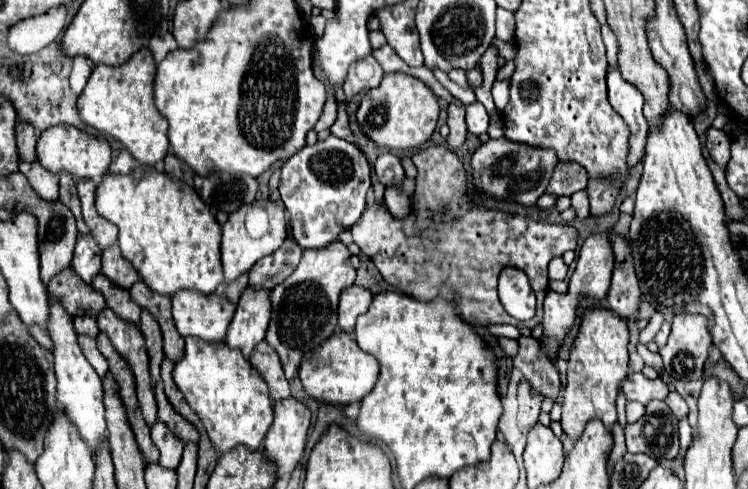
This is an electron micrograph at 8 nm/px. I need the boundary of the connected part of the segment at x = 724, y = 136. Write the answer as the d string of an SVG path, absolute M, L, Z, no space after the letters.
M710 127L708 129L706 147L710 151L710 157L724 169L726 163L728 163L728 159L730 159L730 137L728 137L728 133Z

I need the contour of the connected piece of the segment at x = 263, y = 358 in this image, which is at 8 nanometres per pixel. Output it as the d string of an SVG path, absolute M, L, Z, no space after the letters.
M266 341L256 345L256 349L252 351L252 357L250 357L250 363L266 379L272 401L290 397L290 387L288 387L288 379L284 377L284 369L280 365L280 357Z

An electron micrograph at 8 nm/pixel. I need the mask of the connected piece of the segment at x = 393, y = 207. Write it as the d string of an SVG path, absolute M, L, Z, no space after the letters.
M404 179L400 185L390 185L386 187L384 191L384 203L388 207L388 211L398 217L398 219L404 219L408 213L410 213L410 193L414 191L414 179Z

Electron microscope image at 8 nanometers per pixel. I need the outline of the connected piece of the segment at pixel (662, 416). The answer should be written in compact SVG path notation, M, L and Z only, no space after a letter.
M650 401L640 421L624 427L626 447L630 453L644 453L656 461L678 455L678 421L664 401Z

